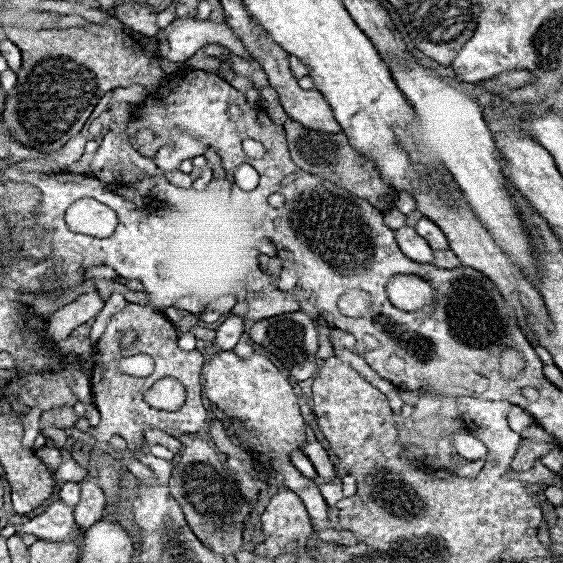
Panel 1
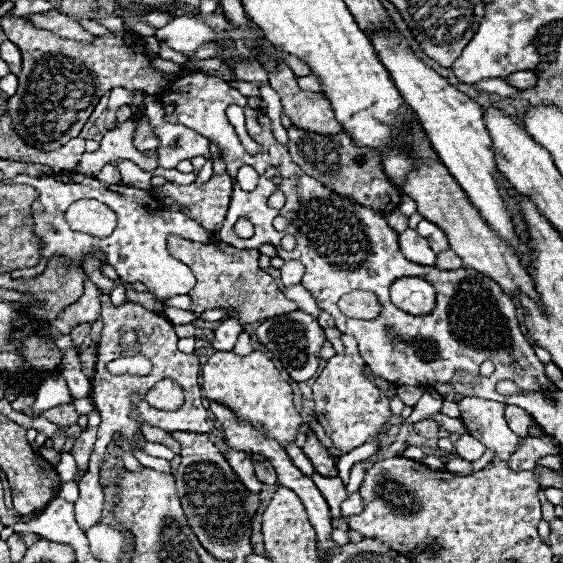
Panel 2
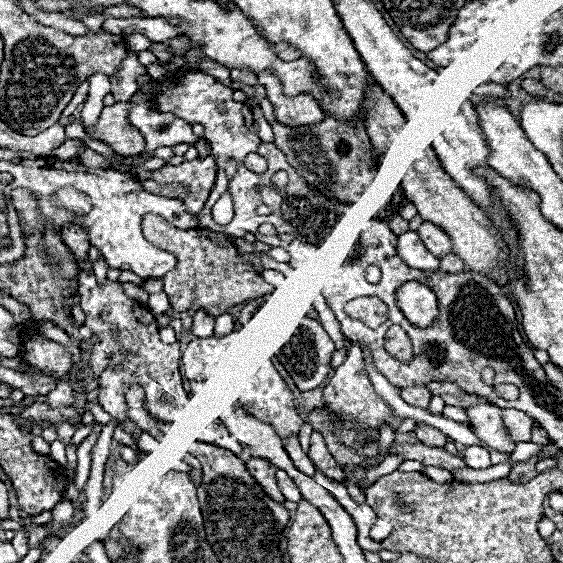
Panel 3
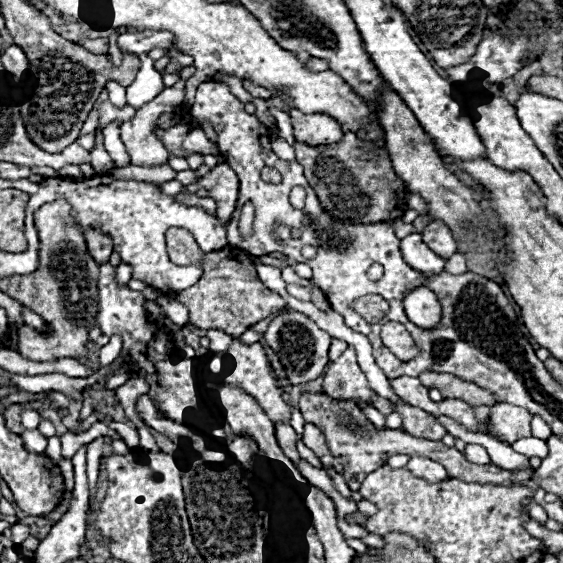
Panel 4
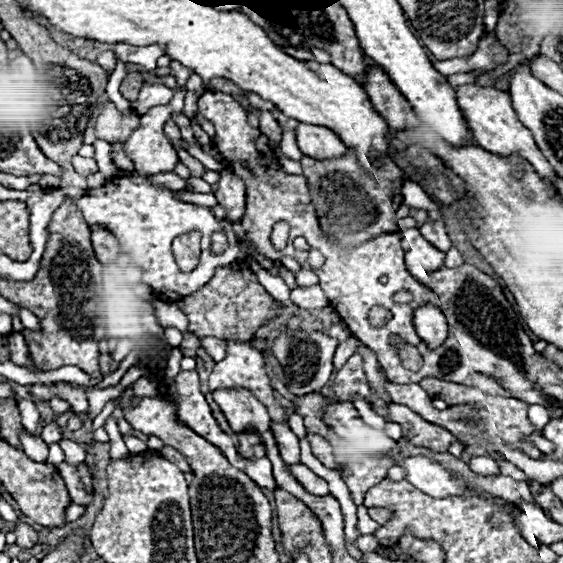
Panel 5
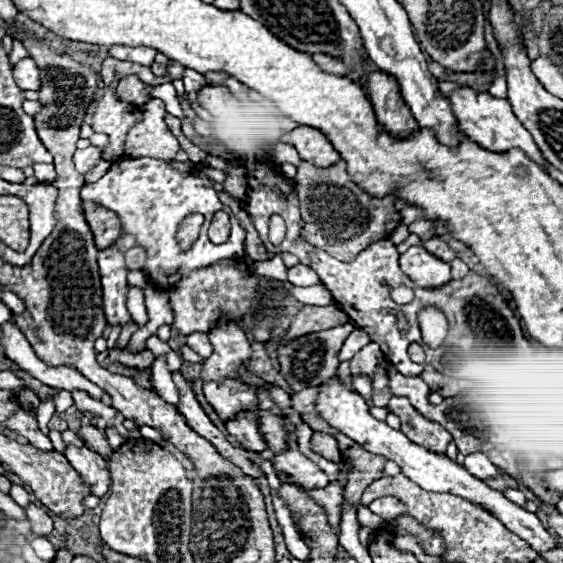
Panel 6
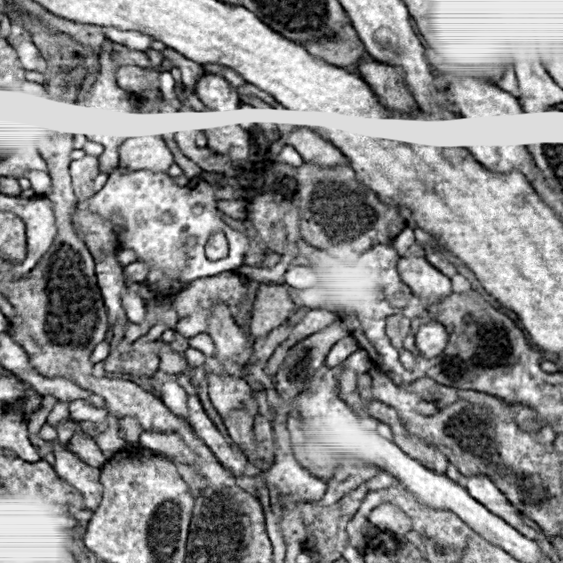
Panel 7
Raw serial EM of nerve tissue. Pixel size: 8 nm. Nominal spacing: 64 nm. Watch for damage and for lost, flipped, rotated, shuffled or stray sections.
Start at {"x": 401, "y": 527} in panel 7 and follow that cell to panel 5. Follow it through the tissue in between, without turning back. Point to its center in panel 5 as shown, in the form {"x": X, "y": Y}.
{"x": 382, "y": 516}

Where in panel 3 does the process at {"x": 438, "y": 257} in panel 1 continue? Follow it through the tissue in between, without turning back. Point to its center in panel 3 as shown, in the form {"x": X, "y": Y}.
{"x": 453, "y": 263}

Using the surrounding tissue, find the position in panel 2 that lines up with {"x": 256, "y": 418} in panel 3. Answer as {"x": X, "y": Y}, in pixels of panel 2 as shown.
{"x": 252, "y": 412}

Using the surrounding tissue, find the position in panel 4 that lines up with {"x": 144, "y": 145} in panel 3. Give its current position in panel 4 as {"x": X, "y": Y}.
{"x": 163, "y": 158}

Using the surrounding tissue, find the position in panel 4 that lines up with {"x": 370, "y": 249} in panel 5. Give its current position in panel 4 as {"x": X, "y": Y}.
{"x": 366, "y": 240}

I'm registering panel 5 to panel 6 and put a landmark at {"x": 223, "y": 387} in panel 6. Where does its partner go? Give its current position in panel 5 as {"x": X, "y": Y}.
{"x": 232, "y": 390}

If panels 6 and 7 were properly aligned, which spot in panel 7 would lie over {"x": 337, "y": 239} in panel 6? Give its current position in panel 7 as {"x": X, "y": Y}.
{"x": 341, "y": 236}

